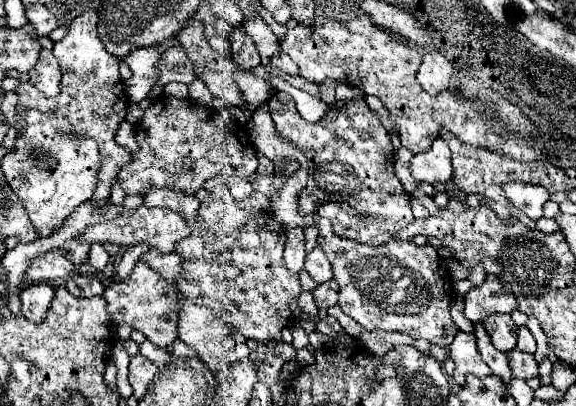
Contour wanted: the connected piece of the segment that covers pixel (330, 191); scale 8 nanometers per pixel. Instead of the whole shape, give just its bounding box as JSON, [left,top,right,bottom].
[269,91,415,227]

